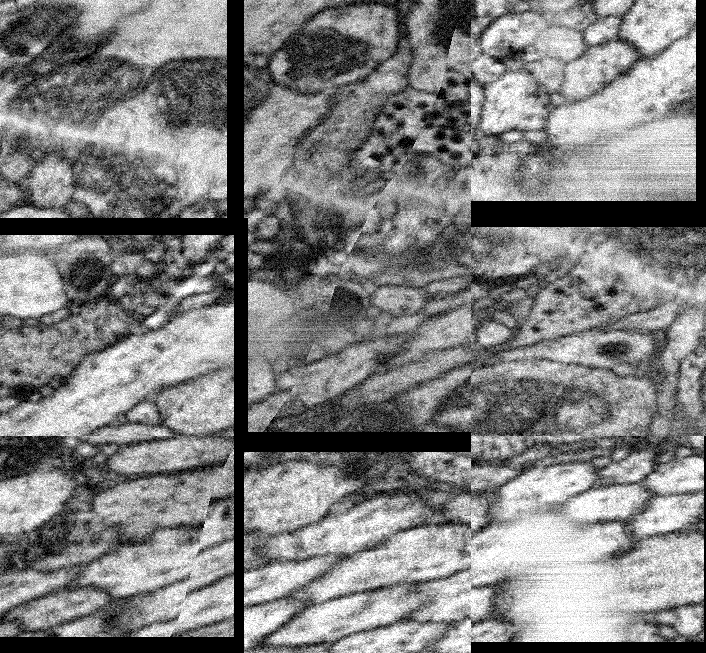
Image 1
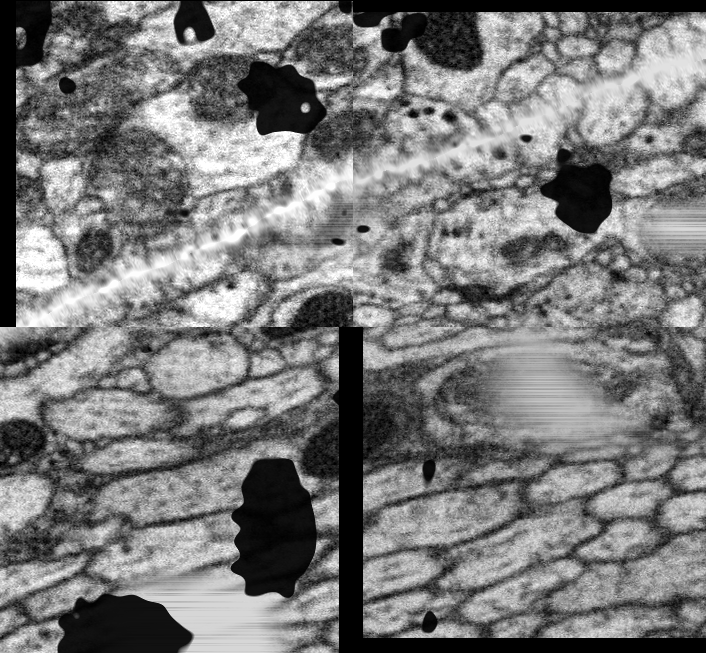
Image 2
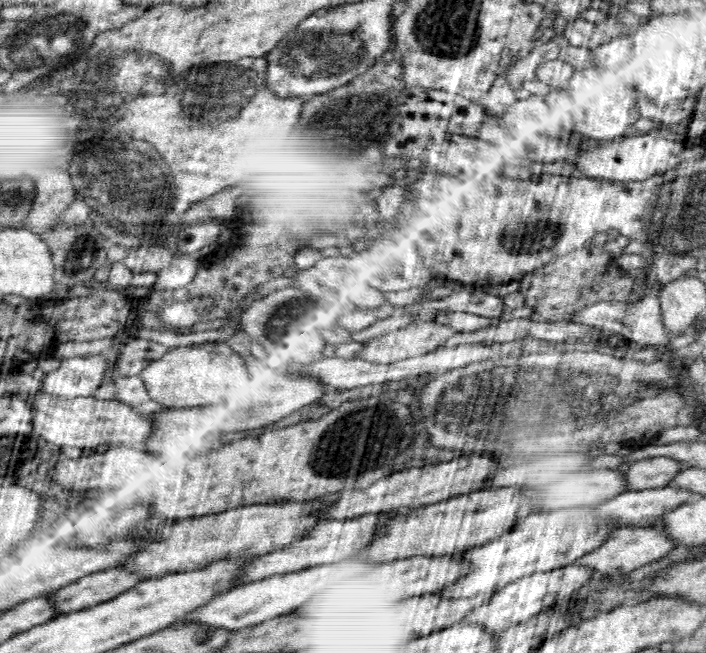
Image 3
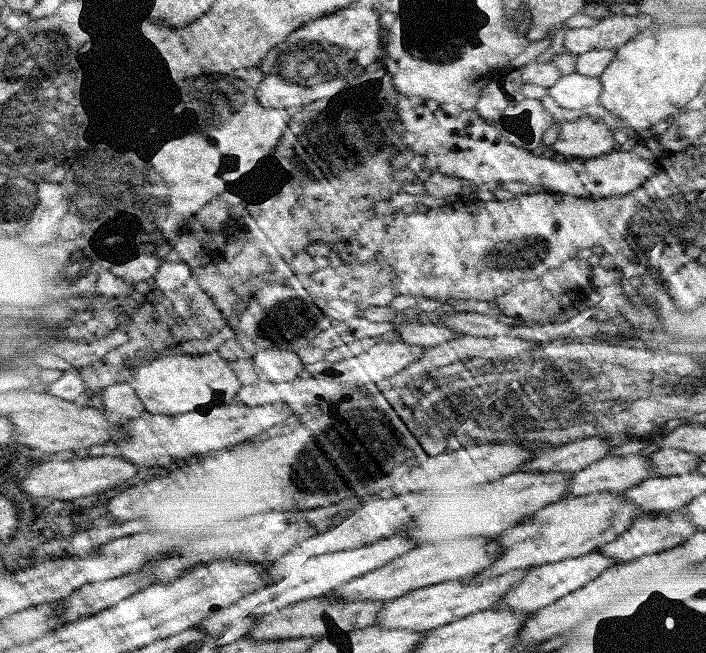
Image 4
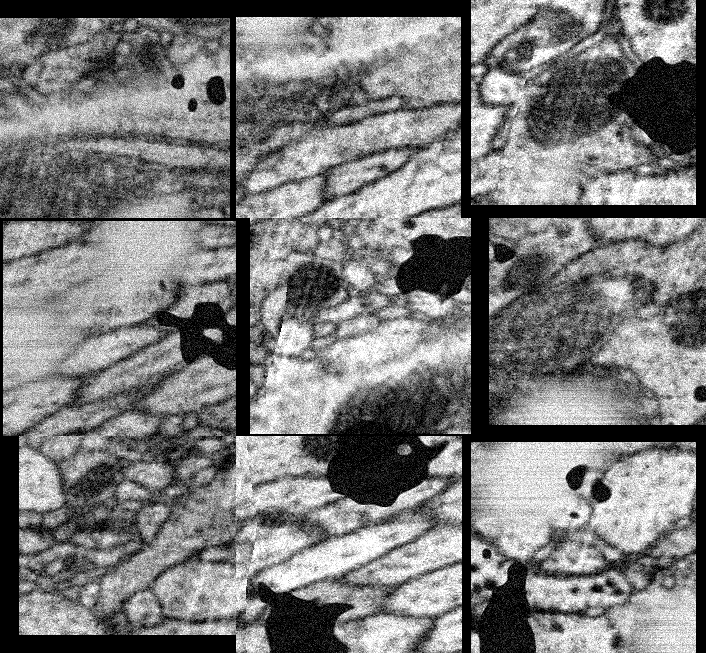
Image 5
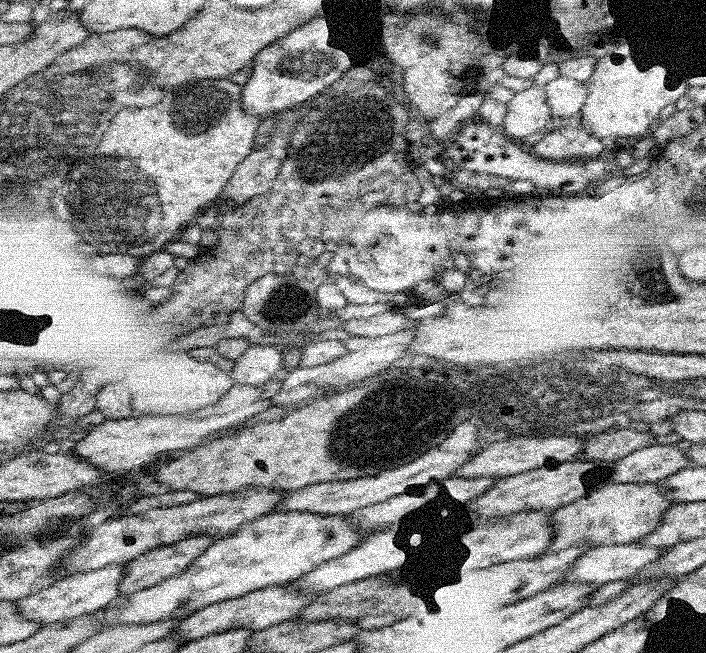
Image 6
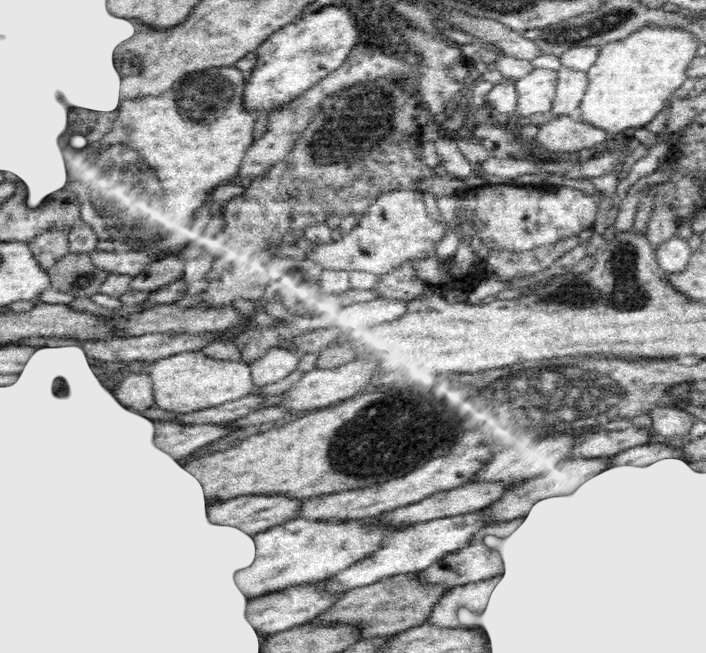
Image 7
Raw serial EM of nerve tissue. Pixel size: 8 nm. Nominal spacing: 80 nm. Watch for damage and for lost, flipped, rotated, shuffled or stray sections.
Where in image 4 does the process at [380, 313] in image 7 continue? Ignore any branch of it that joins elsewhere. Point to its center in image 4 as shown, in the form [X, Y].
[418, 335]

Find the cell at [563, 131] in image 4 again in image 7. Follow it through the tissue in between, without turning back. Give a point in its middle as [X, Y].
[565, 134]

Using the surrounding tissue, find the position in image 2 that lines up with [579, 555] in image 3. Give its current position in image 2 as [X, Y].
[591, 541]

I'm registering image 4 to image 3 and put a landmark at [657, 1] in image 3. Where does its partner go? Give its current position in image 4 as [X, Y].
[651, 8]

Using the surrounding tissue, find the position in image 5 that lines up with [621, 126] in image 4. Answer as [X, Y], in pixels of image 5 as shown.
[617, 542]

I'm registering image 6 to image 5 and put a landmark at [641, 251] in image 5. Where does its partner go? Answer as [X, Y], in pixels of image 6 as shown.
[145, 36]

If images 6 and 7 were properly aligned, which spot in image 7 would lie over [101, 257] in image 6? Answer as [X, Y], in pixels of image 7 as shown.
[124, 253]

